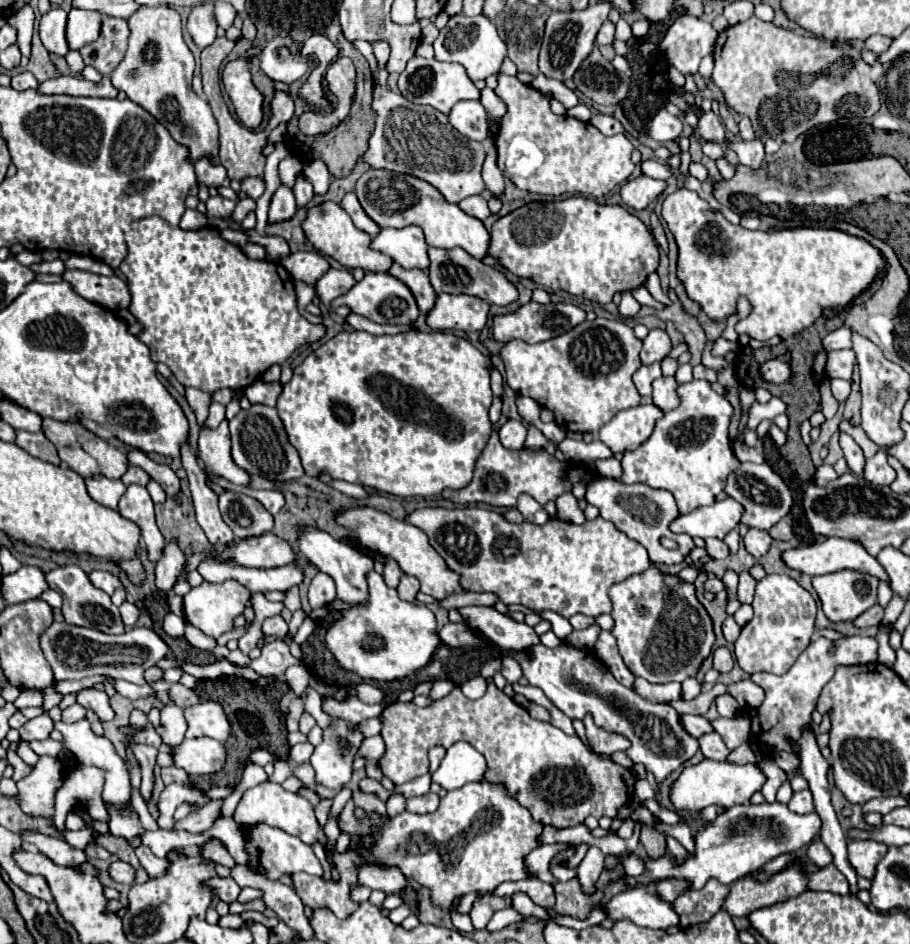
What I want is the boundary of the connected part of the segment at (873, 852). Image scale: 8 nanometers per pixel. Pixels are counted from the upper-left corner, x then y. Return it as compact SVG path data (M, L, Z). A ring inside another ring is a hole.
M848 841L848 859L860 877L872 879L876 865L886 855L888 847L880 841Z

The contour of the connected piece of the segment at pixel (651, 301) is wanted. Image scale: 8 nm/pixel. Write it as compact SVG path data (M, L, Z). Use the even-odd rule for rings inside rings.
M644 285L638 287L638 289L635 289L632 291L632 294L634 298L641 304L641 305L647 305L650 307L653 307L655 309L663 309L665 307L664 304L657 302L651 294L648 292L646 287Z

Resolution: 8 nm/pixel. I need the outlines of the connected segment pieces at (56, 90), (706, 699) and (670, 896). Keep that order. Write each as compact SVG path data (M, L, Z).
M54 77L36 89L42 95L76 95L76 97L116 97L118 91L112 87L110 77L104 77L100 83L86 81L84 77Z
M716 683L714 685L714 689L710 691L710 693L700 693L696 699L692 699L692 701L670 701L668 705L672 705L678 713L692 713L692 715L704 715L706 711L708 711L708 707L710 707L710 703L714 701L714 697L718 695L718 693L724 693L722 689L718 689L718 685L720 683Z
M660 881L652 887L652 891L662 899L662 901L674 901L676 897L680 897L680 893L686 889L684 881Z

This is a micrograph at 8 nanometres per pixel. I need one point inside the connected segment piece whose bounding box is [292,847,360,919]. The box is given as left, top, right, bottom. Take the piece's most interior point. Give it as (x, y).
(315, 892)

